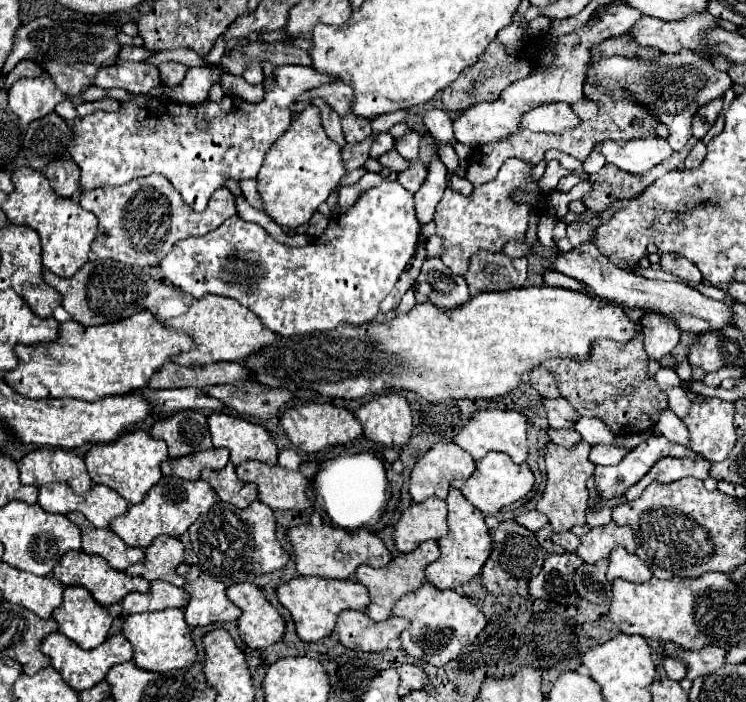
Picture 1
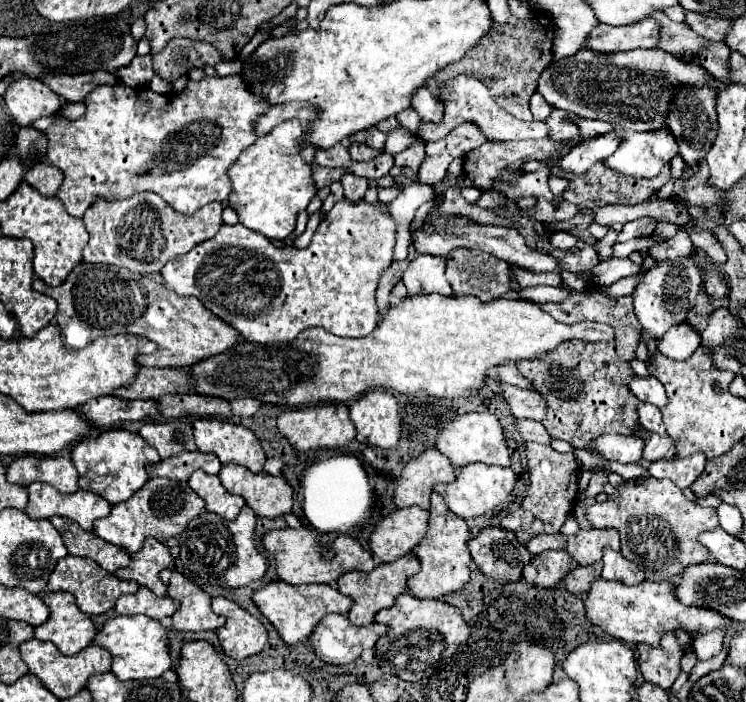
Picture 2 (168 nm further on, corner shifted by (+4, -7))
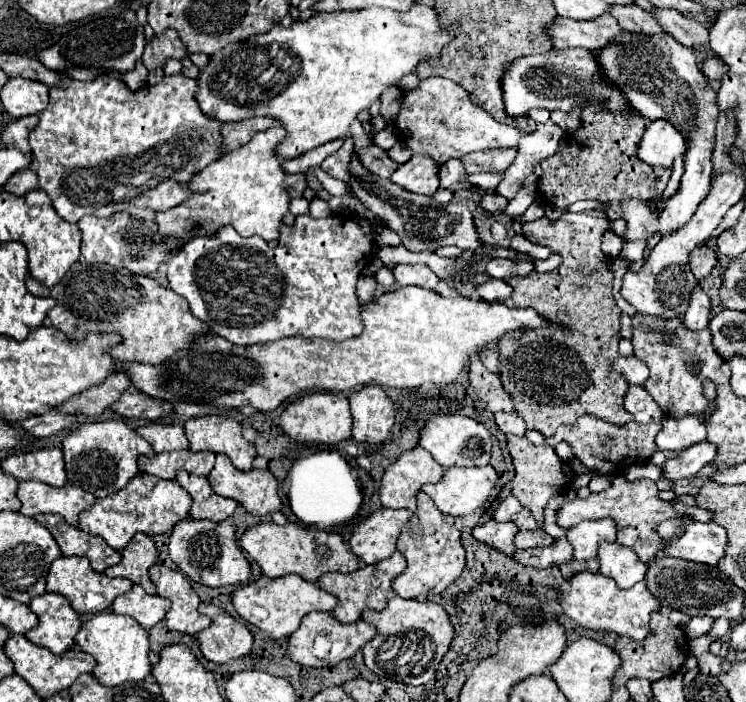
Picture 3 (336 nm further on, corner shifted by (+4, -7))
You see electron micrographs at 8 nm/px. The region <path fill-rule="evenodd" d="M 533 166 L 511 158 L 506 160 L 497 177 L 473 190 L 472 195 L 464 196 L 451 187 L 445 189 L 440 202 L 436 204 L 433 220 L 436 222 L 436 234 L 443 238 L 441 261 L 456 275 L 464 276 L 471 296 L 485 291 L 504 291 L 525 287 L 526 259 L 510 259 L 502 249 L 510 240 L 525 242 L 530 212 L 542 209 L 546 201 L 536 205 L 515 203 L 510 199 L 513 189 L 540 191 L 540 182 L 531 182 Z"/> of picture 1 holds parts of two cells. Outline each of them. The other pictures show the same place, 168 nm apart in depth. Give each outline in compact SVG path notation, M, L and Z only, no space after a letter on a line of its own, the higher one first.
M511 158L502 164L495 179L476 187L470 197L451 187L445 189L440 202L436 204L433 220L436 222L436 234L443 238L443 252L440 259L452 273L465 275L468 272L470 256L480 250L499 253L502 252L504 244L510 240L525 242L530 212L534 209L541 210L546 201L540 200L534 207L519 204L510 199L510 193L518 188L525 191L540 191L540 182L531 182L532 169L533 166Z
M480 250L470 256L464 279L471 296L485 291L504 291L525 287L526 259L510 259L504 252Z

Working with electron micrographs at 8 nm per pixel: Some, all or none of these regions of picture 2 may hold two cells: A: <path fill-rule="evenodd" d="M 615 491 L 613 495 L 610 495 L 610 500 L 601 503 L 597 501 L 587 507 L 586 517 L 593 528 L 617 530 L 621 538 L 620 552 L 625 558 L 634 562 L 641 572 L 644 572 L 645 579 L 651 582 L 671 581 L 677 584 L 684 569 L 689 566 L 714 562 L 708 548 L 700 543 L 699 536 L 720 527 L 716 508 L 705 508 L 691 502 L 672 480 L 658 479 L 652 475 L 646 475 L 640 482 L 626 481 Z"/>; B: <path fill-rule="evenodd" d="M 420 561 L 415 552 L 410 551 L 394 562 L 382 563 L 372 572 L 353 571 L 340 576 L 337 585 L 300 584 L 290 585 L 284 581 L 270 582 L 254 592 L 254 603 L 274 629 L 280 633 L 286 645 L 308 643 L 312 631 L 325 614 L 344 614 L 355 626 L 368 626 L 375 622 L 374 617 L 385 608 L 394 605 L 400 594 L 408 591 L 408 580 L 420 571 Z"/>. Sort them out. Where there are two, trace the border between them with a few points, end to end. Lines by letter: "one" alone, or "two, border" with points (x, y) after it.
A: one
B: two, border (336, 586), (352, 600), (347, 615)

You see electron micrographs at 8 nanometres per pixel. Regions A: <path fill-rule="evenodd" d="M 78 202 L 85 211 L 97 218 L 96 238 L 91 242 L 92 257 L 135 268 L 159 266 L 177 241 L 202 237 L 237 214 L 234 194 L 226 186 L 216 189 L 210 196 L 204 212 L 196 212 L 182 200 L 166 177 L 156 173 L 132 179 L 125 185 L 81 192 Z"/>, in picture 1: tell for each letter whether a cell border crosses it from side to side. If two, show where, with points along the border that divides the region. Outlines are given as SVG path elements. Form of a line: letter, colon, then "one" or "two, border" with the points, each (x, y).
A: one

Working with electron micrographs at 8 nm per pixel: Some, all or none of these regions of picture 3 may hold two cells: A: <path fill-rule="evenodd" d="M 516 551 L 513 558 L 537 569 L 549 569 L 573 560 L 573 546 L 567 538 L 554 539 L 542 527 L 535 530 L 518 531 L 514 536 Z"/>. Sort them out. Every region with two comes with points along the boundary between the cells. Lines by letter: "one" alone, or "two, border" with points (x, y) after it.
A: two, border (554, 539), (548, 545), (516, 549)

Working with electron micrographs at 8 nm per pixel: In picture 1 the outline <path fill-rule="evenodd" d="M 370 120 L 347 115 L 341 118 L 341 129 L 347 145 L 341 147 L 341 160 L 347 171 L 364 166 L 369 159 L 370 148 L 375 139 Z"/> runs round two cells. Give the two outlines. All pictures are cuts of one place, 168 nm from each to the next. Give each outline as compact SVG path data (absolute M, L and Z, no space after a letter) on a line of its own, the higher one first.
M347 115L341 118L341 129L347 144L355 145L365 141L372 134L370 120L357 119L356 116Z
M375 134L365 138L365 141L358 142L355 145L344 145L341 147L341 160L347 171L352 171L364 166L364 162L369 159L370 148L375 139Z

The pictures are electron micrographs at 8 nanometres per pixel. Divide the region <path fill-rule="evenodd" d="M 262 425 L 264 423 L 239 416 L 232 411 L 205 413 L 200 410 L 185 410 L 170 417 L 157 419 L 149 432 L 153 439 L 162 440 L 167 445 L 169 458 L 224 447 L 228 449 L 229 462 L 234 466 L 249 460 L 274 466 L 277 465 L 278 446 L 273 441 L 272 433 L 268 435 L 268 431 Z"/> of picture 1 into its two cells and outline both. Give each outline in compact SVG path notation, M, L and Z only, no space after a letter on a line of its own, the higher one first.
M200 410L179 411L170 417L157 419L149 429L150 436L167 445L169 458L213 449L207 416L208 413Z
M232 411L208 413L207 423L209 437L212 438L214 448L224 447L228 449L230 453L229 462L232 462L234 466L249 460L256 460L272 466L277 465L278 446L273 441L272 433L268 435L268 431L262 427L264 423L239 416Z

